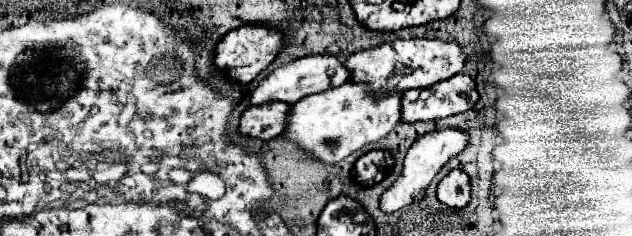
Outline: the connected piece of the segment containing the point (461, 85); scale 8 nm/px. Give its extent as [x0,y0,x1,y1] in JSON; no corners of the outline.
[401,74,477,124]

